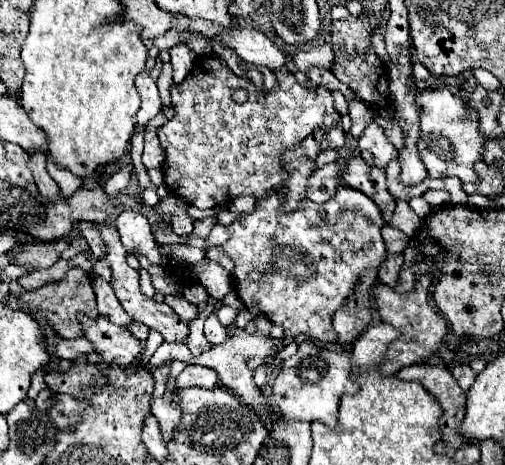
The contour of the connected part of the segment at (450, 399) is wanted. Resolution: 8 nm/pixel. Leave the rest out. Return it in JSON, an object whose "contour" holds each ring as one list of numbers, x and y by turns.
{"contour":[[414,364,414,366,402,368,396,376,406,382,412,382,412,380,420,382,436,398,436,402,442,408,442,418,440,418,442,440,452,448,464,446,466,440,458,434,458,426,466,414,466,394,460,390,452,374,438,366]]}

